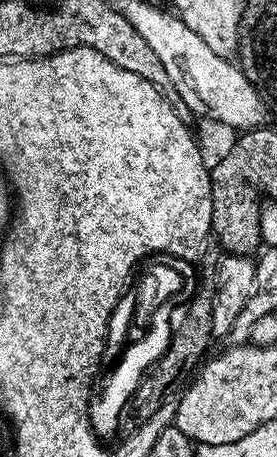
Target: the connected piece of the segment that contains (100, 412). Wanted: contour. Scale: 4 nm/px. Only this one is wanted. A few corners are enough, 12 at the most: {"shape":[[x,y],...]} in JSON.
{"shape":[[166,302],[131,344],[88,411],[96,438],[119,427],[144,373],[171,340]]}

